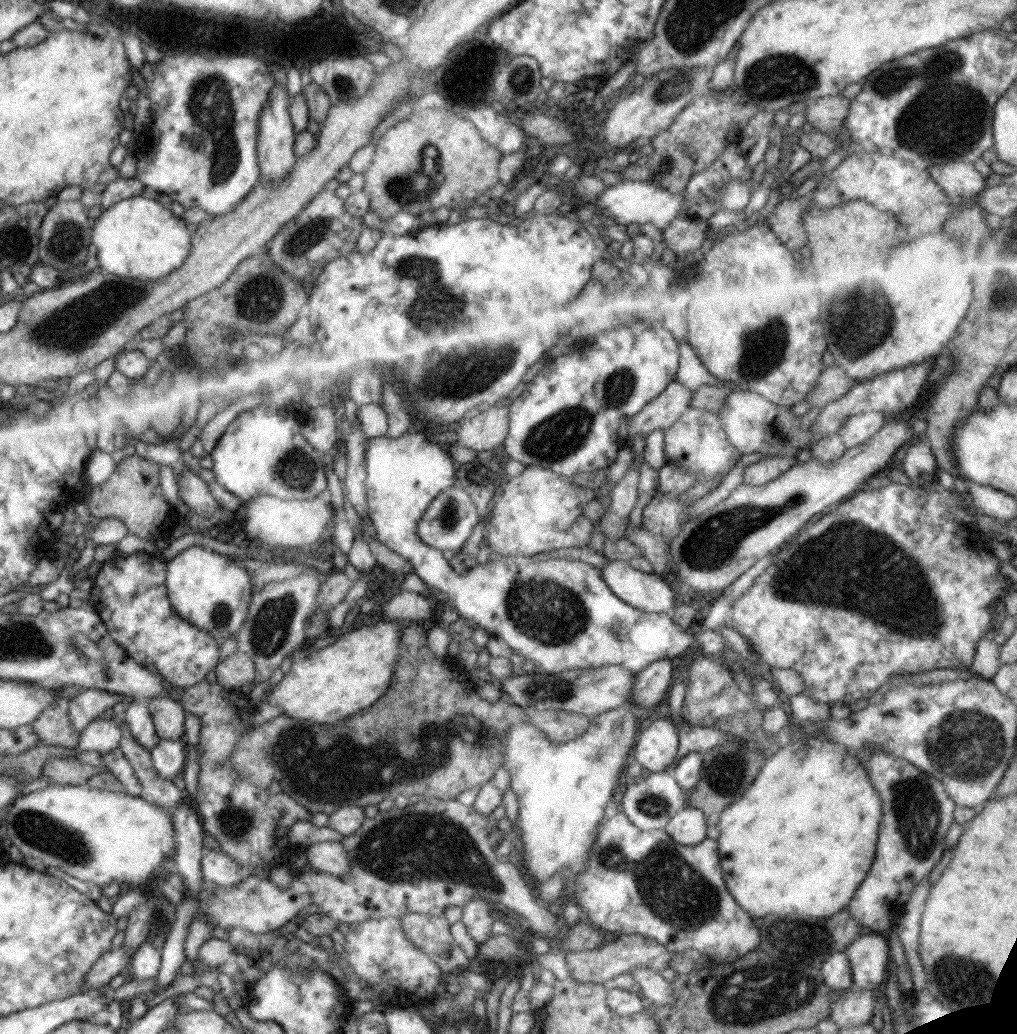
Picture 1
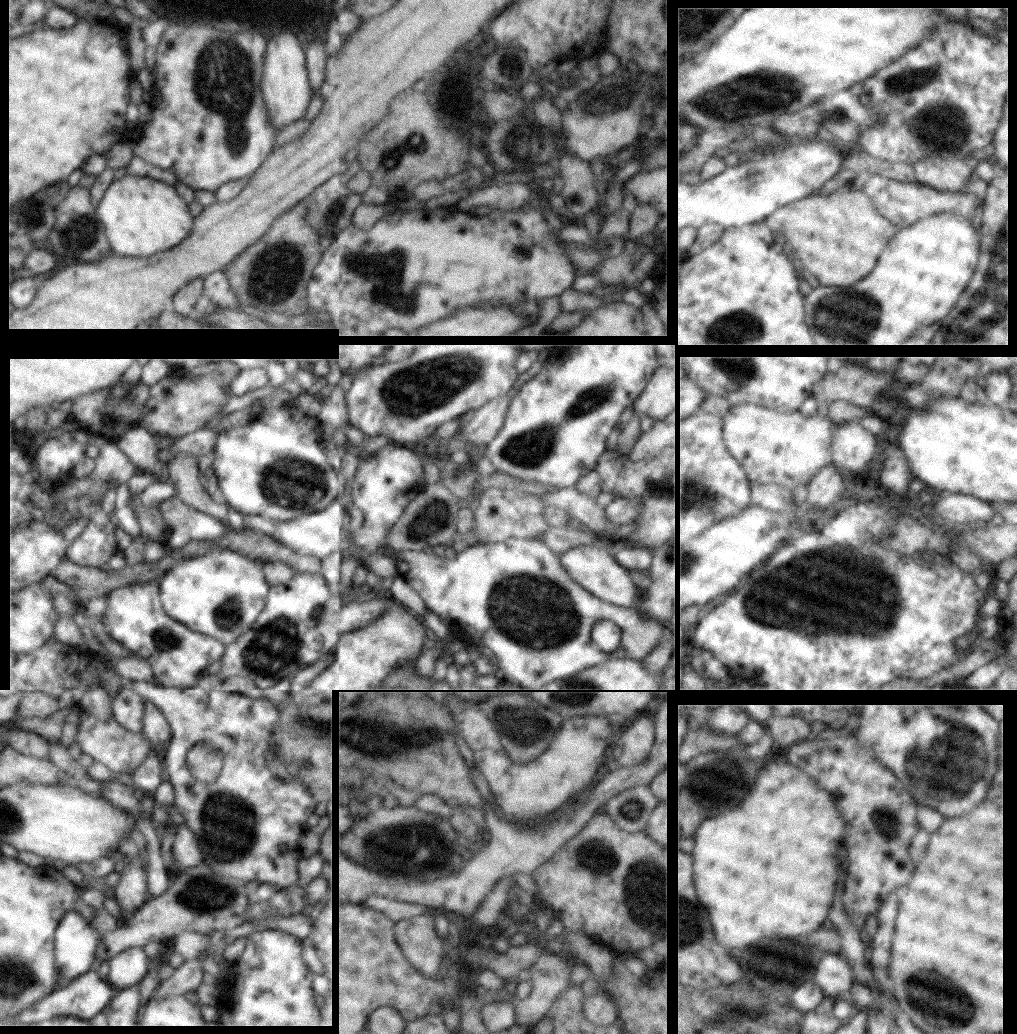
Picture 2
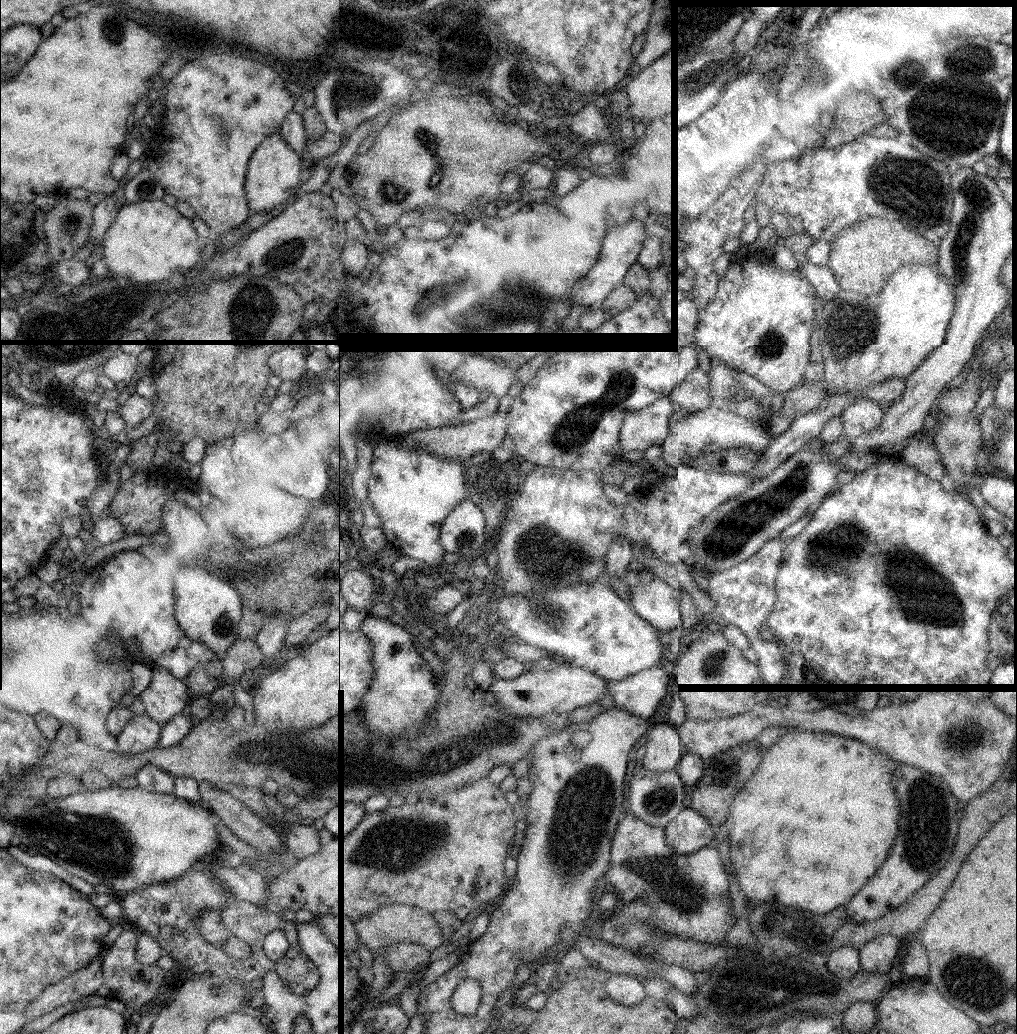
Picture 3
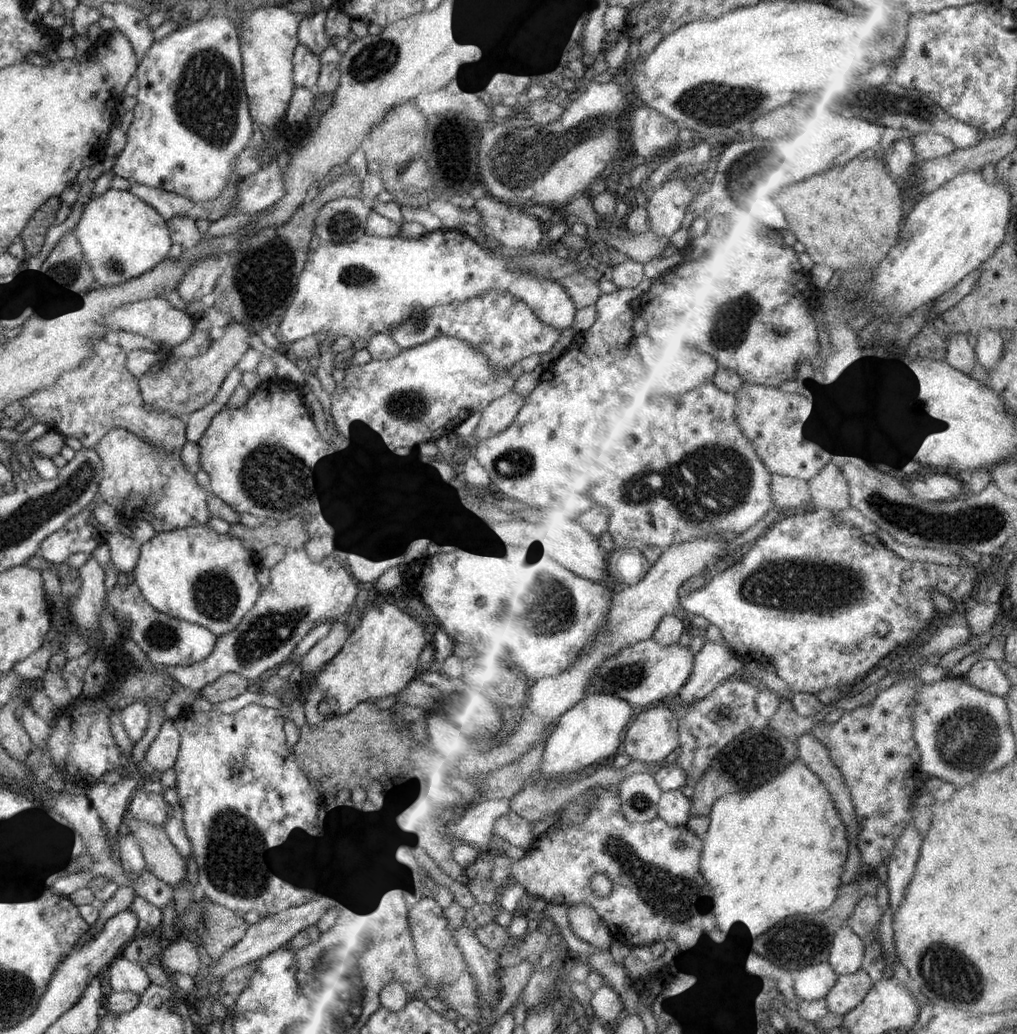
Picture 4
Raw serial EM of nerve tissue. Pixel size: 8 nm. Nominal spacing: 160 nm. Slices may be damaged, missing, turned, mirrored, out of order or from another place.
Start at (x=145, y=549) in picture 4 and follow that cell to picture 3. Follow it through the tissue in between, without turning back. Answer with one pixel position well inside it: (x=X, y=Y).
(x=208, y=608)

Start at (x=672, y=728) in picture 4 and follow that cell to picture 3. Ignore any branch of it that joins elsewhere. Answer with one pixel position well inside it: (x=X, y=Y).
(x=667, y=746)

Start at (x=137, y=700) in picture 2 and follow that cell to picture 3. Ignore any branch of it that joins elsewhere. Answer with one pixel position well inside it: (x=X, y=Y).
(x=143, y=733)

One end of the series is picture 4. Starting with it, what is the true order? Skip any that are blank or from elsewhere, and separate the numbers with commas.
4, 2, 1, 3

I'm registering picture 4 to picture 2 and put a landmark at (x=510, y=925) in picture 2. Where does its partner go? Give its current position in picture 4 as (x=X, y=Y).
(x=525, y=915)

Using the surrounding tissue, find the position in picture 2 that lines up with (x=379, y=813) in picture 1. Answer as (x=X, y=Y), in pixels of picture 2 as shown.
(x=361, y=816)

